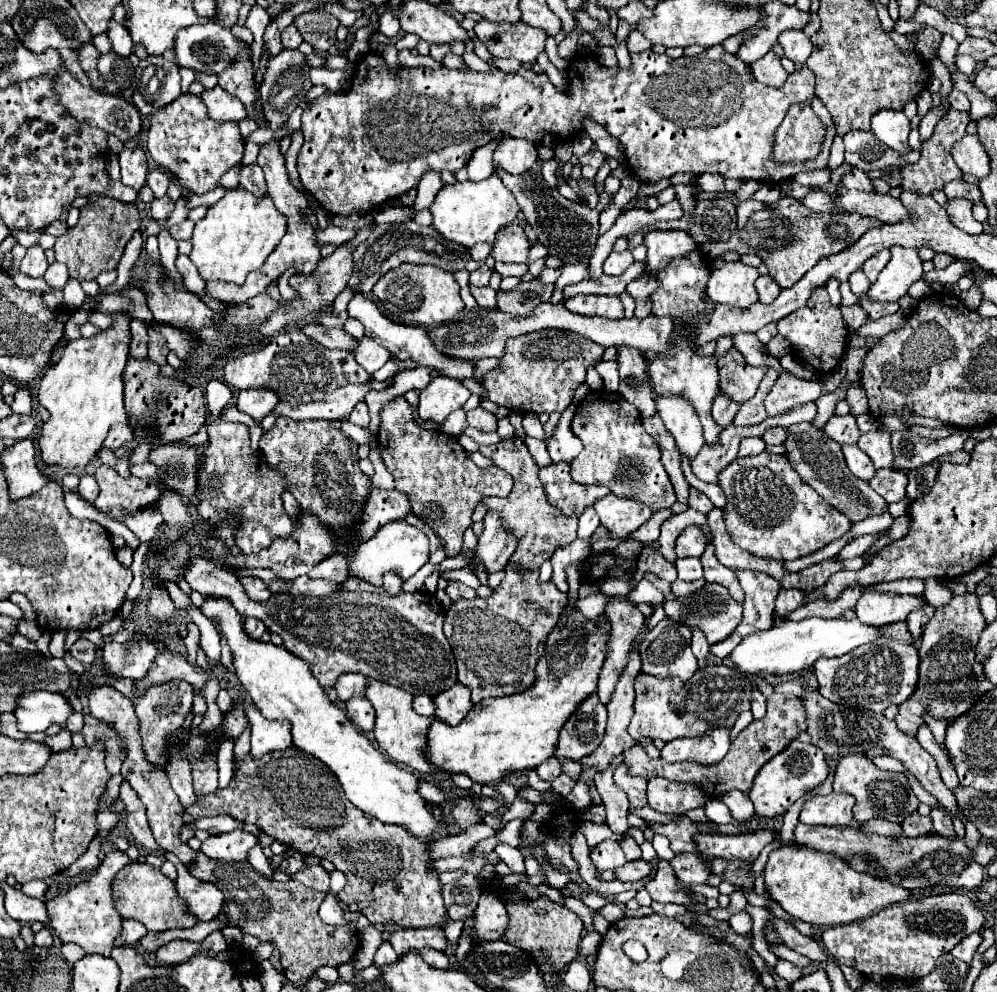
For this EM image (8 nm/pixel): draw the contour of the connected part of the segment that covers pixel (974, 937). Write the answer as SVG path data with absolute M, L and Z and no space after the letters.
M969 934L969 936L965 936L953 950L951 950L951 954L955 956L955 958L959 958L959 960L965 960L965 962L971 962L971 958L973 958L973 954L977 952L977 948L979 948L979 944L981 944L981 934Z

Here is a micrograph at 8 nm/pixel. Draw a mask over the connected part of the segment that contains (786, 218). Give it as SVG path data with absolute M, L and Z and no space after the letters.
M783 196L775 204L751 198L737 206L737 230L731 238L727 242L705 242L701 244L701 252L707 258L719 258L725 252L755 254L763 260L769 274L781 288L791 288L809 268L817 264L817 260L853 246L869 228L879 224L881 222L859 214L813 212L791 196Z

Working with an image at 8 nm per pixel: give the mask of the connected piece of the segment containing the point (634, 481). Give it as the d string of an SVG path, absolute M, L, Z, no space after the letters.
M589 392L577 406L571 428L583 442L581 454L571 462L571 476L575 482L603 484L615 496L635 498L645 502L651 510L671 508L675 504L675 490L659 460L659 446L645 432L639 410L623 400L619 392Z

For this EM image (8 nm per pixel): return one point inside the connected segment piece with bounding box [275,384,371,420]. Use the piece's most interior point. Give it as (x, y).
(338, 404)

